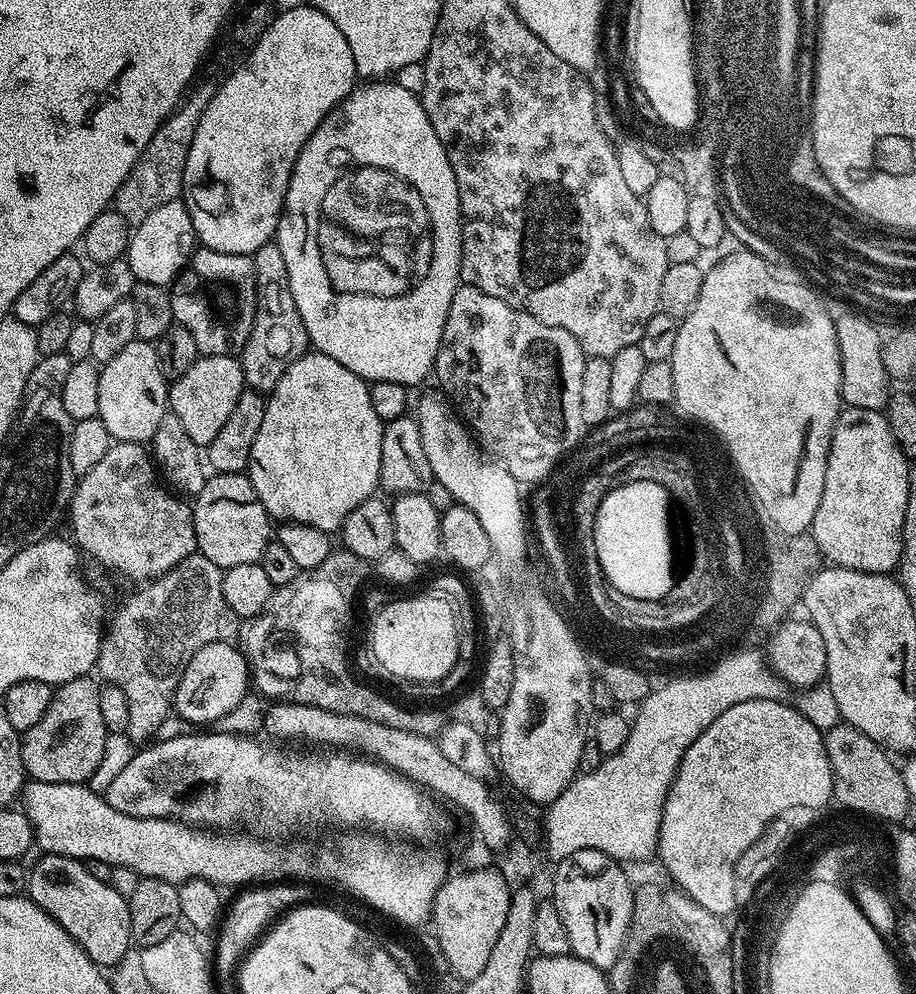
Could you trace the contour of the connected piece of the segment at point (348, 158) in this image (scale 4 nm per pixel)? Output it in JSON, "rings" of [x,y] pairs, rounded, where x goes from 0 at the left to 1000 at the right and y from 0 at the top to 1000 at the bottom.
{"rings":[[[397,82],[385,89],[382,96],[368,109],[356,115],[347,131],[343,131],[343,135],[338,135],[336,142],[330,147],[317,175],[310,200],[310,213],[306,216],[299,238],[303,252],[308,254],[308,261],[312,264],[314,291],[321,300],[321,308],[325,308],[325,316],[334,328],[340,349],[373,364],[378,372],[386,372],[386,376],[403,384],[416,382],[451,388],[450,386],[461,385],[466,378],[471,379],[483,344],[483,332],[487,328],[487,316],[491,316],[491,304],[504,285],[503,224],[500,183],[496,179],[491,159],[487,159],[487,151],[483,143],[478,143],[478,135],[474,135],[474,127],[469,127],[469,119],[463,110],[462,100],[455,94],[441,91],[433,82]]]}

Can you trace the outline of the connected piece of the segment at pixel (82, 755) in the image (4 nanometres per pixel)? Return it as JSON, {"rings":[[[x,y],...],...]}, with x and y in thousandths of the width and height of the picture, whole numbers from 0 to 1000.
{"rings":[[[87,680],[83,684],[64,689],[58,695],[57,705],[50,718],[40,728],[33,730],[31,736],[25,737],[22,746],[26,775],[35,785],[51,789],[90,789],[107,775],[107,767],[111,767],[111,759],[116,755],[116,742],[119,738],[116,734],[116,726],[111,726],[111,710],[107,706],[109,693],[110,689],[104,688],[100,682]]]}

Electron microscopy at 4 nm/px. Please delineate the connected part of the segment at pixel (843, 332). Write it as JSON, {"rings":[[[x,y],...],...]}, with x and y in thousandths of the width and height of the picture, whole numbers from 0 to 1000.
{"rings":[[[926,314],[922,318],[914,317],[912,319],[913,324],[913,339],[915,340],[915,352],[917,353],[917,401],[927,410],[940,410],[941,412],[954,412],[955,414],[968,411],[969,400],[972,397],[972,383],[969,377],[967,376],[967,368],[963,368],[963,348],[965,347],[963,341],[963,334],[960,334],[950,323],[947,322],[947,317],[937,316],[941,318],[933,318],[932,315]]]}

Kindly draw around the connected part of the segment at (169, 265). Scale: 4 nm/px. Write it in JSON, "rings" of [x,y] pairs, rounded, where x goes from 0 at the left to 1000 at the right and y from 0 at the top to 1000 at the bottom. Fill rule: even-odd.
{"rings":[[[195,199],[165,211],[153,226],[143,230],[138,261],[150,283],[183,288],[204,270],[215,248],[212,223],[207,223],[205,208]]]}

